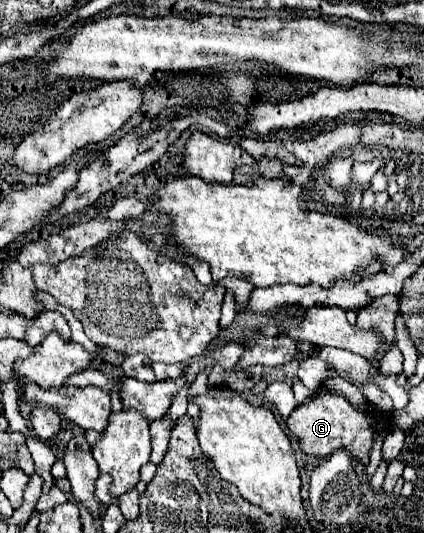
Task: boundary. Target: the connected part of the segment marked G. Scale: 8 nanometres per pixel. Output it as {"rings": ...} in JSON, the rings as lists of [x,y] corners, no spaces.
{"rings":[[[320,386],[310,402],[300,404],[294,408],[294,412],[286,420],[288,430],[292,436],[298,440],[300,448],[304,454],[312,458],[326,458],[334,450],[348,450],[352,458],[368,466],[370,462],[370,450],[374,446],[374,434],[376,434],[376,424],[390,424],[390,414],[384,414],[382,410],[374,408],[372,404],[366,404],[364,408],[348,404],[348,400],[334,392],[328,390],[326,386]]]}

